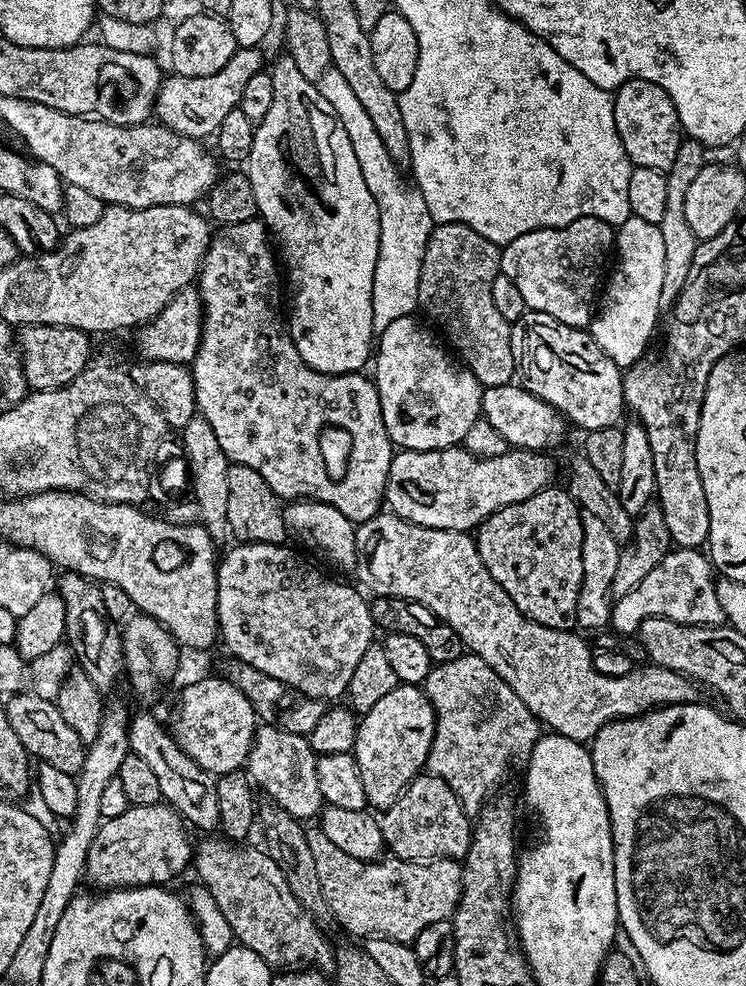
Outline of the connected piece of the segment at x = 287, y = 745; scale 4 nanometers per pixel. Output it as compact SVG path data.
M261 723L252 739L252 749L248 755L246 772L251 777L251 782L259 791L264 791L269 796L271 803L277 808L286 810L295 820L308 822L308 819L319 817L324 804L324 795L318 786L318 770L316 769L317 755L308 745L307 736L299 736L276 728L273 724Z

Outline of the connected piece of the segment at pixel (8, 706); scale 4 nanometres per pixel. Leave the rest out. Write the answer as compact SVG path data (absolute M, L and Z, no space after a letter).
M12 694L7 697L3 705L6 710L6 718L10 720L10 730L18 734L18 742L27 750L29 757L37 761L54 766L63 772L78 774L84 765L86 745L82 738L66 723L66 718L58 710L58 706L50 700L29 694Z

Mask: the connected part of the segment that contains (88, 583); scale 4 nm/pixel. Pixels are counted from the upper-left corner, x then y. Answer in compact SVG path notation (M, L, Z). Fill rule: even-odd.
M65 571L59 577L58 591L66 606L66 643L72 649L72 655L79 671L84 673L102 694L115 686L125 675L124 641L122 632L106 614L106 606L102 602L102 587L97 581L89 580L76 572Z

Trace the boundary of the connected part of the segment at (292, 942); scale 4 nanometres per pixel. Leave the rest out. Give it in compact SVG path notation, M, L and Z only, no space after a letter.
M204 838L204 841L197 843L194 848L194 872L200 875L199 883L207 888L208 893L214 898L214 902L218 902L218 910L222 910L222 914L226 914L226 922L230 922L230 930L233 937L243 947L254 950L254 954L258 954L258 958L262 958L268 963L269 968L273 970L328 970L334 964L334 948L328 945L326 937L320 933L321 925L314 919L312 913L308 912L298 902L298 898L294 898L294 890L290 890L290 886L286 886L286 878L282 875L282 870L278 870L278 862L274 862L274 858L268 856L267 851L263 847L243 848L246 847L240 842L229 842L227 839L212 840L216 838Z

